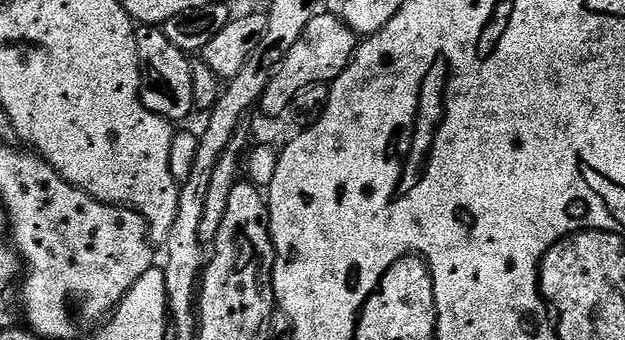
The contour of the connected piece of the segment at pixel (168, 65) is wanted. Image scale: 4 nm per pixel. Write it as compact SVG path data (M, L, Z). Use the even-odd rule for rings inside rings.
M140 25L135 32L137 40L137 56L139 57L139 99L149 112L167 119L172 124L179 124L195 110L193 96L192 59L177 44L169 41L169 36L159 26Z

